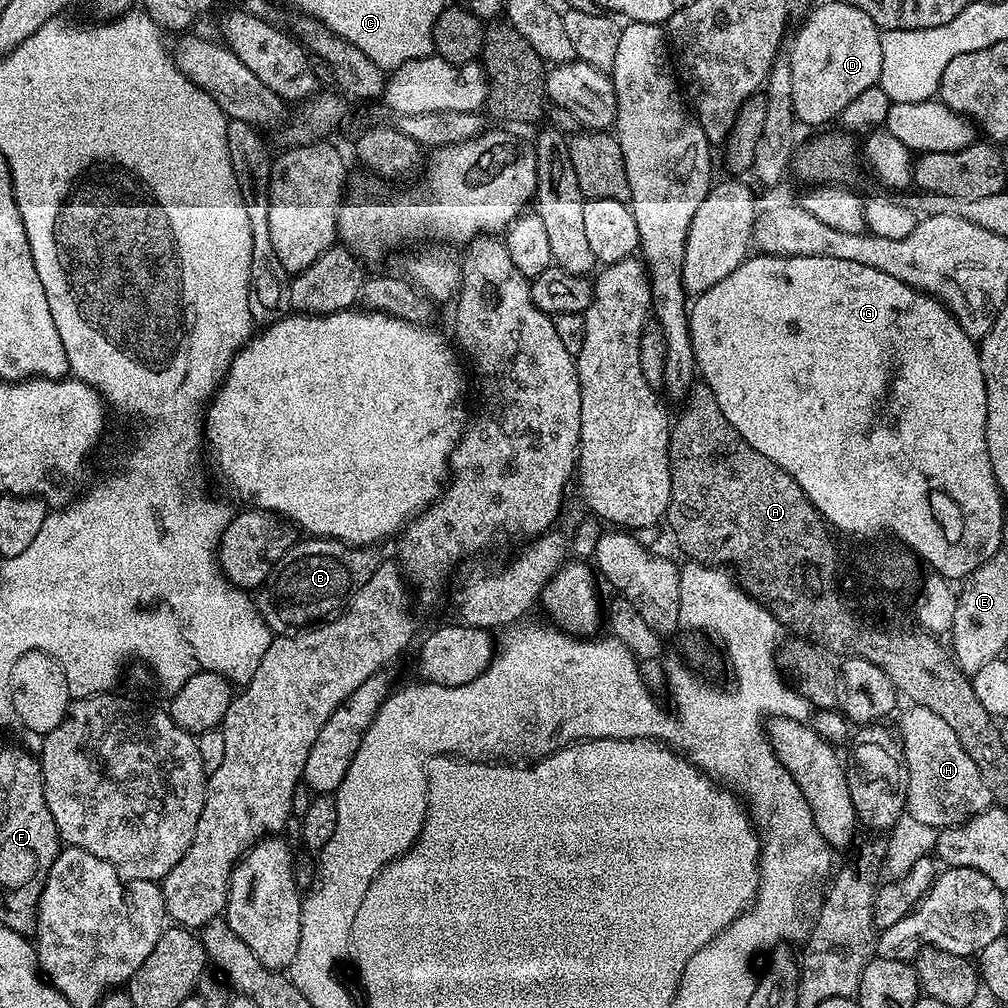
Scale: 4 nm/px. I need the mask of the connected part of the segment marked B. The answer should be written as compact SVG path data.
M301 539L273 566L259 589L255 601L260 617L276 636L287 636L293 630L327 621L341 611L339 600L351 598L380 569L382 557L376 551L372 546L353 546L340 540Z

